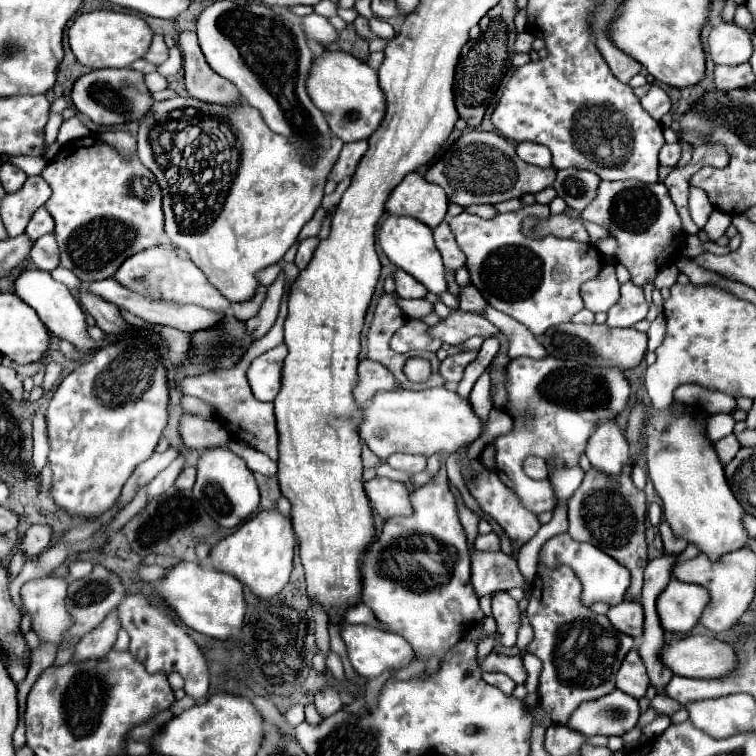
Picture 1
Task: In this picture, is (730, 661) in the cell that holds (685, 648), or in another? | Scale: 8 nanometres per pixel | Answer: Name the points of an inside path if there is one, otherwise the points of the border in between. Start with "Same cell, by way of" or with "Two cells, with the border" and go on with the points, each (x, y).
Same cell, by way of (708, 652)

